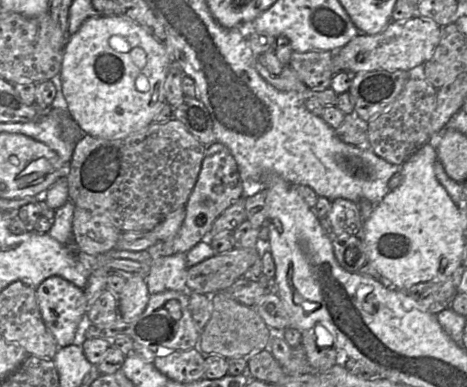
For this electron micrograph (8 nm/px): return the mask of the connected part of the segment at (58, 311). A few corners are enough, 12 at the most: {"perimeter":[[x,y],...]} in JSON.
{"perimeter":[[60,276],[37,286],[41,317],[59,347],[87,315],[84,289]]}

